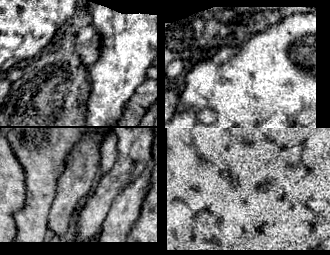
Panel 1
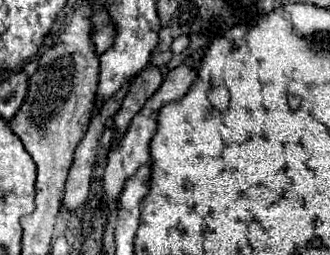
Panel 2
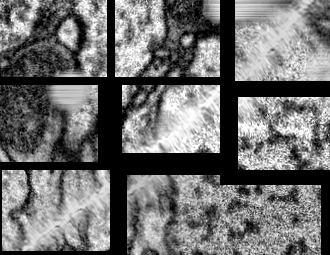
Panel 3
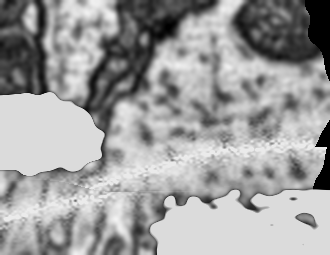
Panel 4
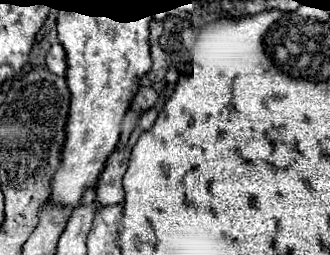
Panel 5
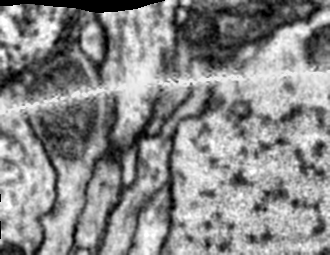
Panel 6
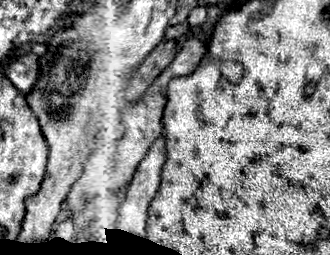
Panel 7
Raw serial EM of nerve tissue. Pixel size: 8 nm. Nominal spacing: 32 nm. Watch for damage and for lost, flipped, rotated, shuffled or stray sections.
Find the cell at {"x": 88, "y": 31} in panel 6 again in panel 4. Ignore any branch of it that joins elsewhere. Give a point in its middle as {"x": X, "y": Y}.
{"x": 30, "y": 18}

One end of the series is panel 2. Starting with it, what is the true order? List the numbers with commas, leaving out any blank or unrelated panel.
2, 7, 1, 6, 3, 4, 5

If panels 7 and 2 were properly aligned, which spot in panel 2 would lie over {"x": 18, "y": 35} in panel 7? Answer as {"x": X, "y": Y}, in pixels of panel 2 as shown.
{"x": 8, "y": 55}

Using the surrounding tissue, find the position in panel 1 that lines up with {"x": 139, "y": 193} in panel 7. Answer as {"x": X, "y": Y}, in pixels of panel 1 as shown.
{"x": 116, "y": 225}

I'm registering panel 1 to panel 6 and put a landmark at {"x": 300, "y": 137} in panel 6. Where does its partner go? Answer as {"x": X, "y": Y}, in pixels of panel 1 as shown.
{"x": 284, "y": 133}

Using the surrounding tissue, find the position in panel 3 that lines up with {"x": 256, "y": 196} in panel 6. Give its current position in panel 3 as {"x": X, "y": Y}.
{"x": 235, "y": 192}

